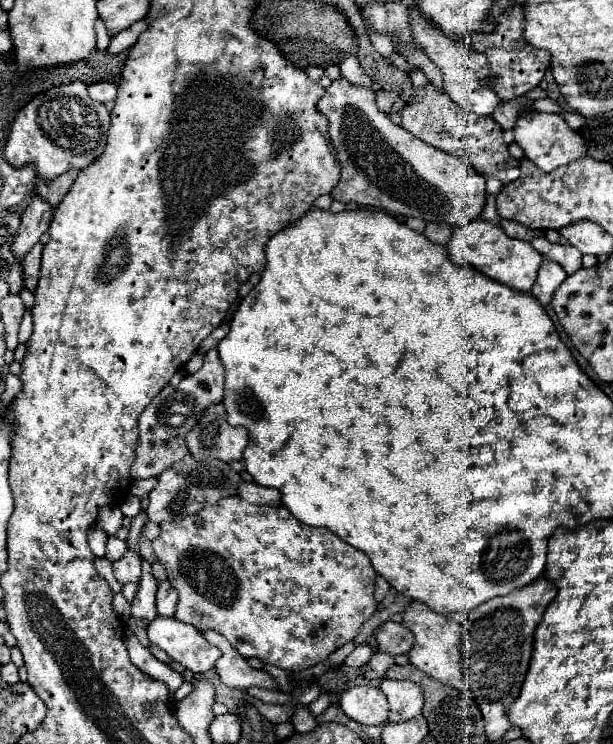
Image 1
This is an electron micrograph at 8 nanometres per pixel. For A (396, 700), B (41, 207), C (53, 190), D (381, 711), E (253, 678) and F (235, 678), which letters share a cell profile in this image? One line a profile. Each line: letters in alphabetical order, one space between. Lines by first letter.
A
B
C
D
E F

